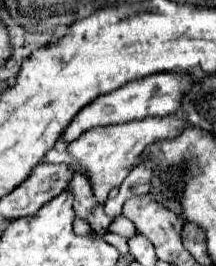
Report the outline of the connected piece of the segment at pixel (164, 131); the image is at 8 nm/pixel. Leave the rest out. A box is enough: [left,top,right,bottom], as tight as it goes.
[68,118,184,202]

